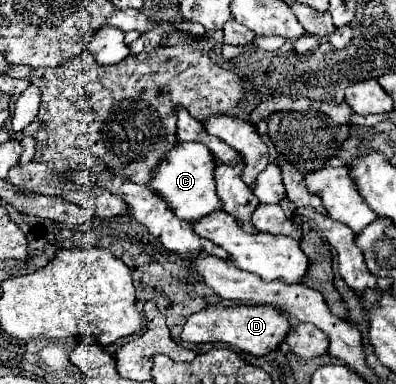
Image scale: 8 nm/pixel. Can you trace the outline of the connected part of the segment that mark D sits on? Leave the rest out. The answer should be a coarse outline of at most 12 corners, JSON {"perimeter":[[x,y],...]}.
{"perimeter":[[208,306],[180,340],[264,356],[290,330],[272,306]]}

